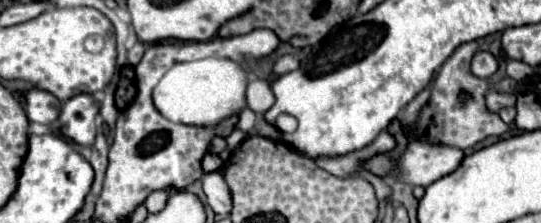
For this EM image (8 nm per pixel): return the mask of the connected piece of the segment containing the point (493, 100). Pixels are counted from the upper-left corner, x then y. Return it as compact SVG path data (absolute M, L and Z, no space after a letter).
M491 90L487 94L487 108L491 112L499 112L501 108L507 108L507 106L515 106L513 94L505 94L505 92L499 92L499 90Z

